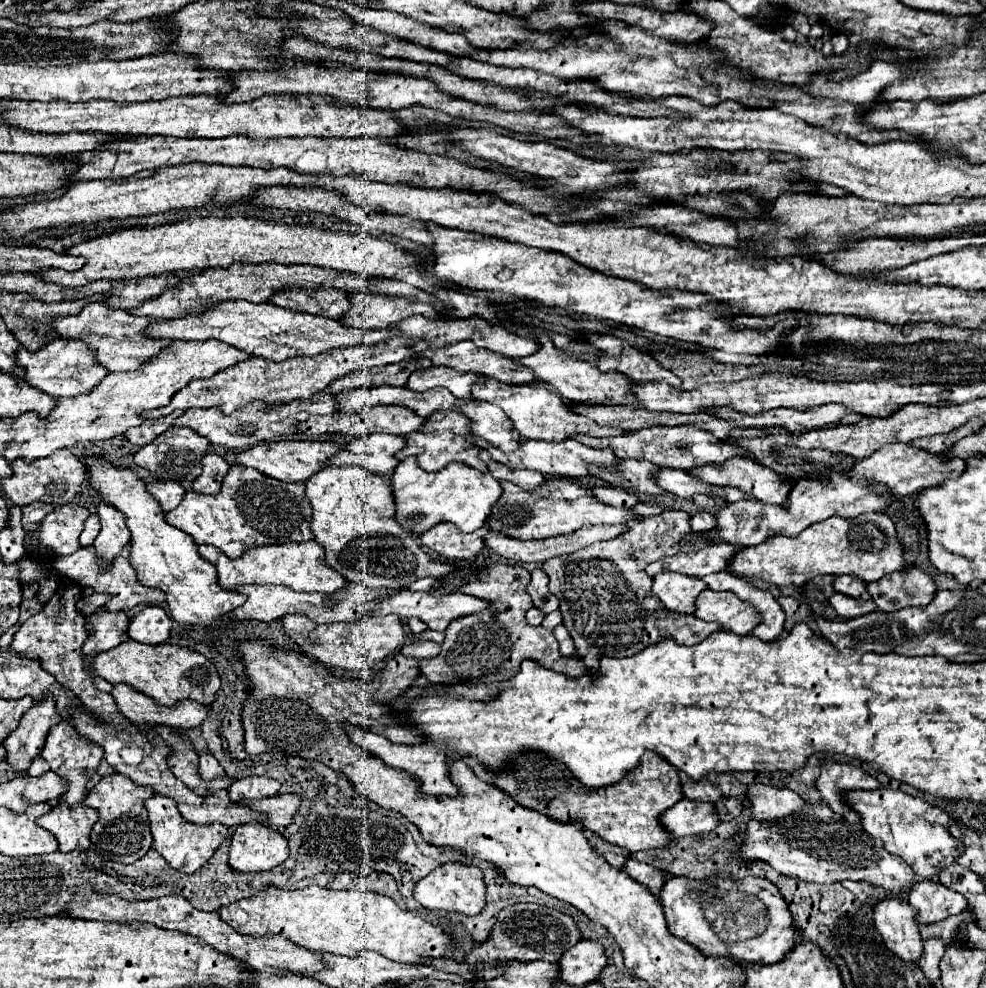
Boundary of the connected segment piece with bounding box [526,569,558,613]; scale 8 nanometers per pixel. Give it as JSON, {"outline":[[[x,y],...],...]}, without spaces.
{"outline":[[[542,569],[532,571],[532,581],[528,583],[526,591],[530,593],[534,605],[538,609],[542,609],[544,613],[550,613],[550,611],[558,609],[558,599],[548,591],[548,577]]]}

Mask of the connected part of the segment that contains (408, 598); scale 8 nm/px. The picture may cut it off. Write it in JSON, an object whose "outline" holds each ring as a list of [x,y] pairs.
{"outline":[[[400,591],[398,595],[382,601],[374,611],[372,615],[398,615],[402,621],[410,619],[410,617],[418,617],[420,621],[424,621],[430,629],[434,631],[444,631],[454,619],[458,617],[464,617],[464,615],[470,615],[470,613],[478,613],[482,609],[488,609],[488,605],[492,605],[492,601],[486,601],[486,599],[480,599],[480,597],[470,597],[470,595],[464,595],[464,593],[450,593],[450,595],[440,595],[440,593],[412,593],[412,591]]]}

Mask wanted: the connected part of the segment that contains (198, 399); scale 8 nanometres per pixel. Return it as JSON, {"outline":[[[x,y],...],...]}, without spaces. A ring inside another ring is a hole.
{"outline":[[[358,345],[356,349],[332,349],[330,353],[322,353],[318,357],[294,357],[286,359],[282,363],[274,363],[270,359],[262,357],[252,357],[248,361],[242,361],[230,369],[224,369],[222,373],[216,373],[210,379],[198,379],[190,381],[184,389],[180,389],[166,407],[154,409],[146,413],[144,419],[158,419],[166,417],[176,409],[208,409],[208,407],[218,407],[224,415],[230,415],[242,405],[262,401],[266,405],[284,405],[290,401],[308,401],[314,393],[324,391],[332,379],[338,379],[350,371],[358,369],[370,369],[380,365],[380,345]]]}

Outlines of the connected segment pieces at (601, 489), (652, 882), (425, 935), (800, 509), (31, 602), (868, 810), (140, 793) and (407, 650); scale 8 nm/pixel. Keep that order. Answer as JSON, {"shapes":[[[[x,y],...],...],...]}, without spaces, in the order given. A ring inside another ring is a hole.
{"shapes":[[[[596,485],[596,487],[592,487],[592,493],[594,493],[594,497],[598,499],[598,501],[602,501],[602,503],[606,503],[606,505],[622,505],[622,507],[632,507],[632,505],[636,505],[638,503],[638,497],[636,495],[632,495],[632,493],[628,493],[628,491],[624,491],[622,487],[604,487],[604,485]]],[[[628,859],[624,863],[622,871],[628,873],[634,881],[638,881],[640,885],[644,885],[644,887],[648,887],[652,891],[656,891],[656,889],[660,889],[664,885],[662,871],[658,871],[656,867],[650,867],[648,863],[640,863],[636,859]]],[[[318,885],[294,891],[266,887],[258,895],[230,903],[216,913],[238,933],[254,937],[282,935],[296,945],[322,953],[354,957],[370,949],[400,963],[420,963],[422,957],[450,955],[450,939],[440,927],[400,909],[390,897],[374,891],[334,891]]],[[[890,443],[872,453],[870,457],[858,461],[852,471],[840,473],[840,471],[828,471],[824,473],[828,477],[828,483],[822,483],[818,475],[798,479],[794,483],[794,489],[790,491],[790,497],[786,499],[786,505],[770,505],[770,503],[752,503],[752,501],[738,501],[738,503],[726,503],[716,515],[716,527],[698,533],[696,539],[690,539],[692,547],[702,547],[706,543],[732,543],[738,547],[748,545],[760,545],[770,539],[770,533],[774,535],[786,535],[786,537],[798,537],[806,527],[812,523],[824,521],[832,515],[852,519],[862,513],[870,511],[882,511],[890,497],[874,493],[868,483],[880,481],[886,483],[888,489],[894,493],[894,497],[906,497],[912,493],[918,493],[928,487],[936,487],[948,479],[956,479],[964,473],[966,461],[958,457],[946,457],[944,453],[930,453],[924,449],[910,447],[908,443]]],[[[36,596],[24,599],[22,605],[20,605],[20,619],[18,619],[18,623],[14,625],[14,631],[16,631],[16,629],[18,629],[26,619],[42,610],[43,607],[44,604],[40,603]]],[[[884,787],[876,791],[852,791],[844,797],[846,803],[860,813],[864,831],[878,837],[888,853],[902,857],[920,879],[936,879],[942,867],[952,865],[954,859],[962,855],[962,841],[950,833],[950,827],[956,825],[956,821],[918,797]]],[[[120,773],[104,775],[94,785],[94,789],[86,795],[84,803],[88,807],[96,809],[100,815],[92,827],[90,841],[92,841],[92,849],[102,859],[110,859],[110,861],[118,861],[118,863],[128,865],[148,853],[148,849],[152,847],[152,833],[148,827],[150,823],[148,823],[148,813],[146,813],[144,801],[150,799],[152,795],[154,795],[154,791],[150,787],[134,785],[128,777],[124,777]]],[[[416,641],[412,645],[404,645],[400,653],[406,657],[414,657],[418,661],[420,659],[432,659],[440,653],[440,645],[434,641]]]]}

